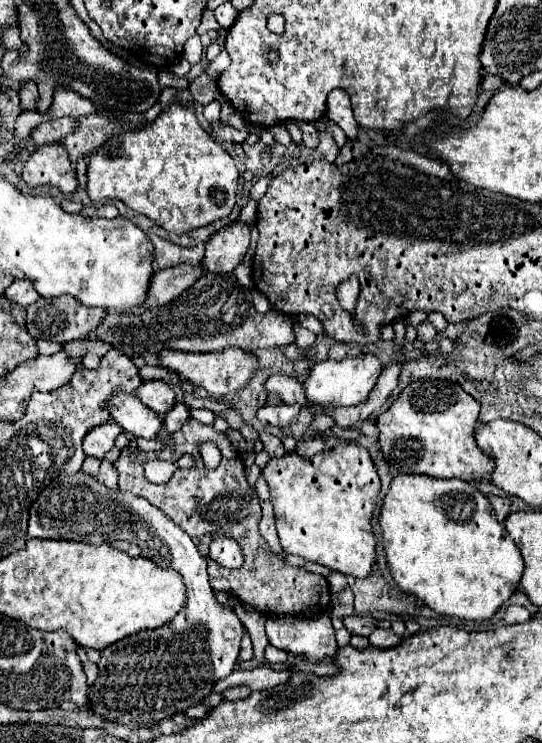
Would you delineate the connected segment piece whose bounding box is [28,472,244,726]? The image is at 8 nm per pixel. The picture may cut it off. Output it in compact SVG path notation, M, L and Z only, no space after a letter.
M76 472L72 476L58 476L56 480L52 480L52 484L48 484L40 492L40 496L30 508L28 538L76 540L88 544L126 540L140 546L144 558L150 558L160 568L180 572L184 580L188 592L188 604L178 612L172 624L164 624L164 628L154 628L152 632L136 632L136 636L128 636L128 640L120 640L120 644L112 644L112 648L104 648L102 658L98 662L100 676L94 688L88 692L92 710L98 712L102 718L122 724L138 724L138 726L164 720L188 706L198 704L202 698L208 696L210 688L220 678L228 676L234 670L240 652L240 640L244 634L244 626L240 618L230 608L224 608L216 602L214 590L208 584L206 560L196 550L188 534L180 530L164 512L154 508L148 500L120 490L106 490L94 476L88 476L84 472Z

